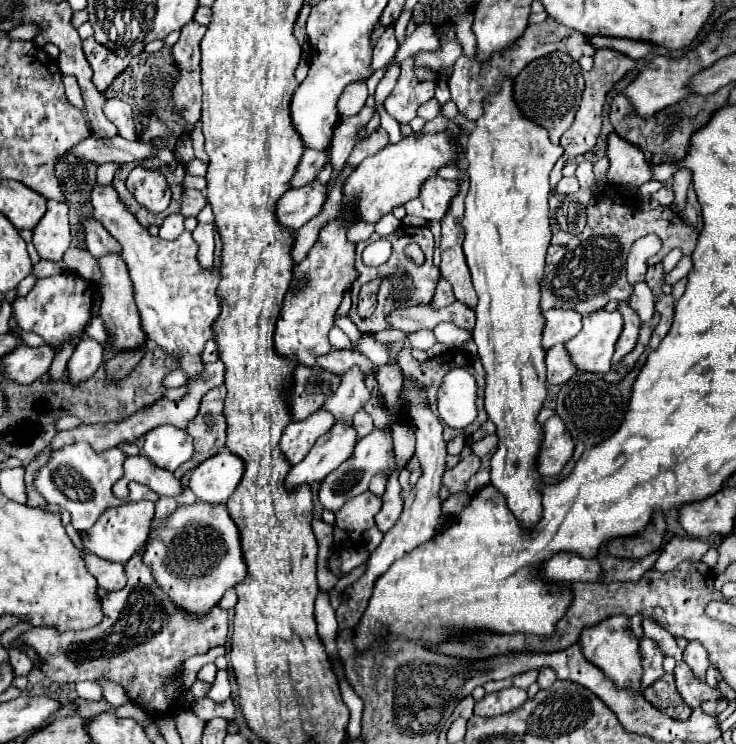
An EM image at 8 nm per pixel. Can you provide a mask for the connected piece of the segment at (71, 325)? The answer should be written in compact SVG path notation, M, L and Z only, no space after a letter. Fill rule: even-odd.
M71 271L45 277L35 283L31 293L27 293L25 297L17 297L13 301L13 317L23 331L33 331L39 337L43 337L47 345L59 347L71 335L83 333L83 327L91 319L93 291L95 291L95 285L91 285L87 279Z

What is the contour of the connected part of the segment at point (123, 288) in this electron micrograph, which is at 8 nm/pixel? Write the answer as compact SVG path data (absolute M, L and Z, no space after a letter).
M109 253L97 259L99 269L101 269L101 319L111 335L111 343L115 345L115 349L133 349L139 347L141 343L145 343L145 333L139 325L139 311L135 309L135 301L133 301L133 289L131 289L131 279L125 267L125 261L121 259L121 253Z

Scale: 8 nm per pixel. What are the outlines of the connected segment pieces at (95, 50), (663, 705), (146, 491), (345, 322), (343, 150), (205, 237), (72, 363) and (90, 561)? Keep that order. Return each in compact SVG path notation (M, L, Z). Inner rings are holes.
M93 37L83 41L83 51L93 69L93 83L99 91L103 91L129 65L129 57L115 57L115 53L97 45Z
M665 673L659 681L655 681L653 685L649 685L643 691L643 697L657 707L659 711L667 713L673 719L681 719L685 721L691 715L691 707L683 703L677 687L675 687L675 677L673 673Z
M73 443L73 445L67 445L67 447L51 453L49 461L37 471L33 485L35 485L35 491L47 503L55 503L61 509L67 509L71 513L71 525L79 533L85 533L97 523L97 519L109 507L117 507L117 505L129 503L129 501L141 501L141 499L149 499L153 503L159 501L159 495L153 489L149 489L147 485L135 483L135 481L129 483L129 497L127 499L117 499L113 495L111 487L123 477L125 459L127 459L127 455L119 447L97 453L95 449L91 449L91 445Z
M343 316L336 319L334 324L348 335L352 347L358 343L361 332L357 329L357 326L349 319L348 316Z
M365 105L355 117L341 117L339 125L335 125L335 135L333 135L330 149L330 161L335 165L335 175L339 175L339 169L347 163L347 157L351 155L357 143L355 137L359 129L363 129L369 123L373 113L375 109Z
M197 225L193 239L199 245L199 263L203 269L213 267L213 225Z
M83 337L81 343L75 347L75 353L71 355L69 363L67 363L69 379L73 383L81 383L87 377L91 377L91 373L95 373L101 363L103 363L101 343L91 339L91 337Z
M83 551L83 559L85 559L85 565L87 565L87 571L97 579L99 589L115 591L115 589L123 589L123 585L127 583L127 577L123 573L121 563L105 561L91 551Z

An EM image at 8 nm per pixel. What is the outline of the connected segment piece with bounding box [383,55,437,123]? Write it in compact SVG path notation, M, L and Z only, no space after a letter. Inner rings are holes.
M415 55L401 63L401 77L385 99L385 111L399 123L409 123L417 115L417 107L435 95L437 73L415 63Z

